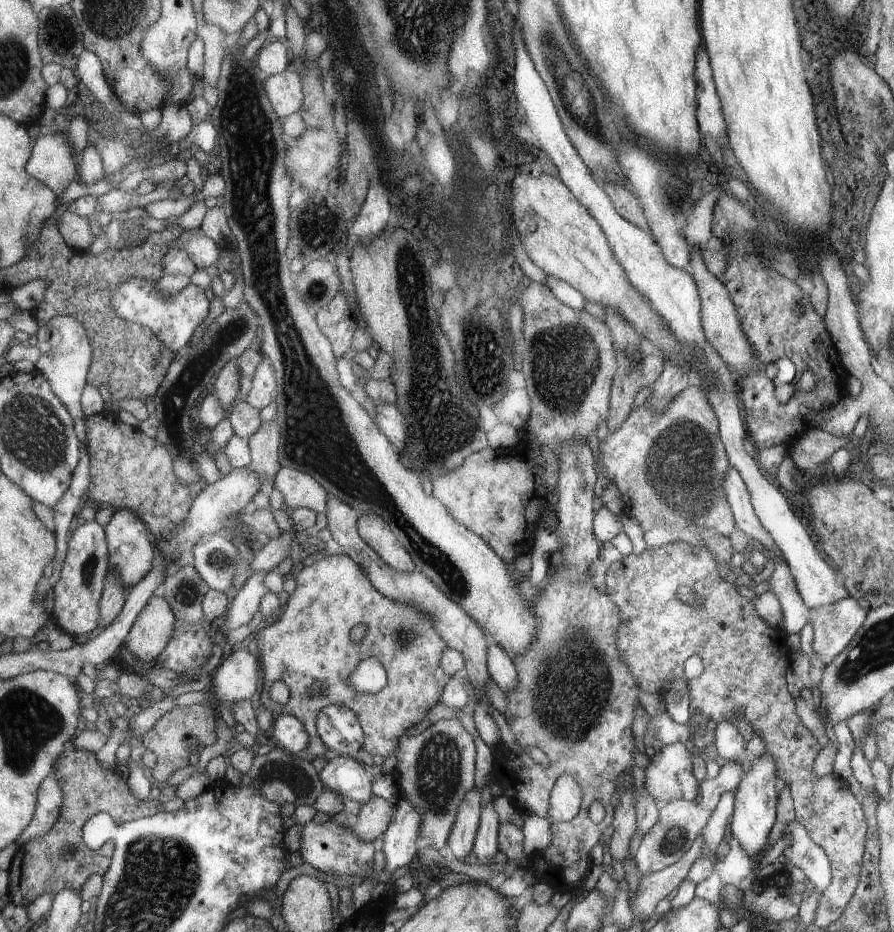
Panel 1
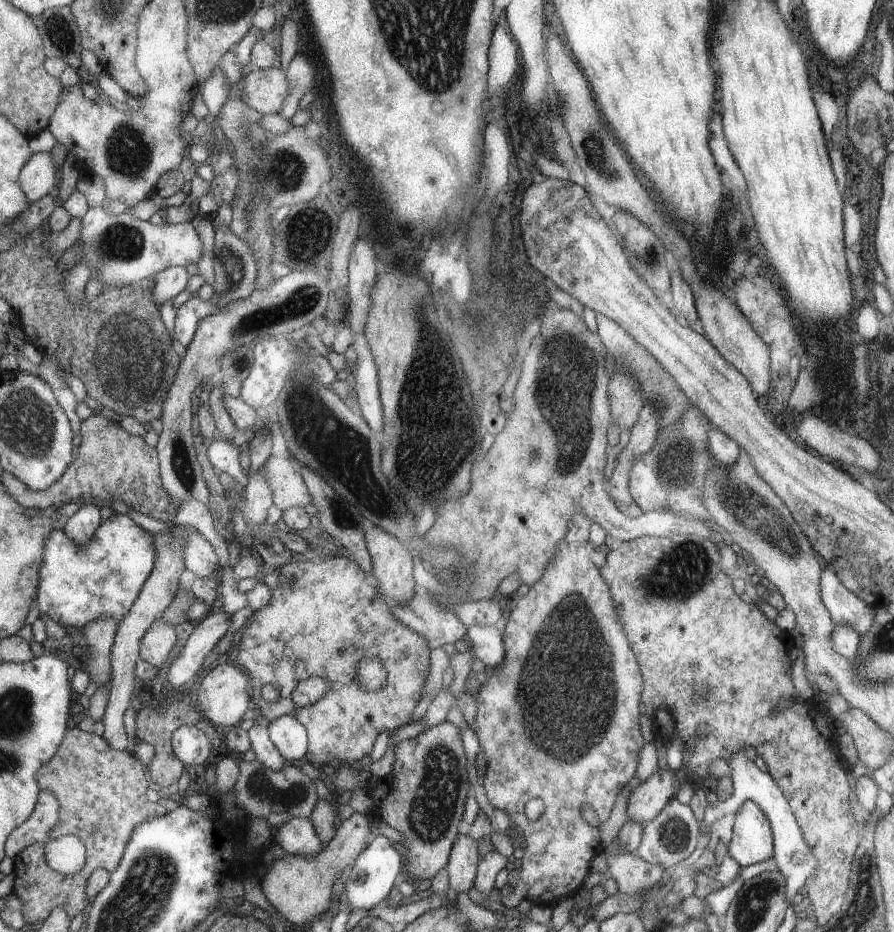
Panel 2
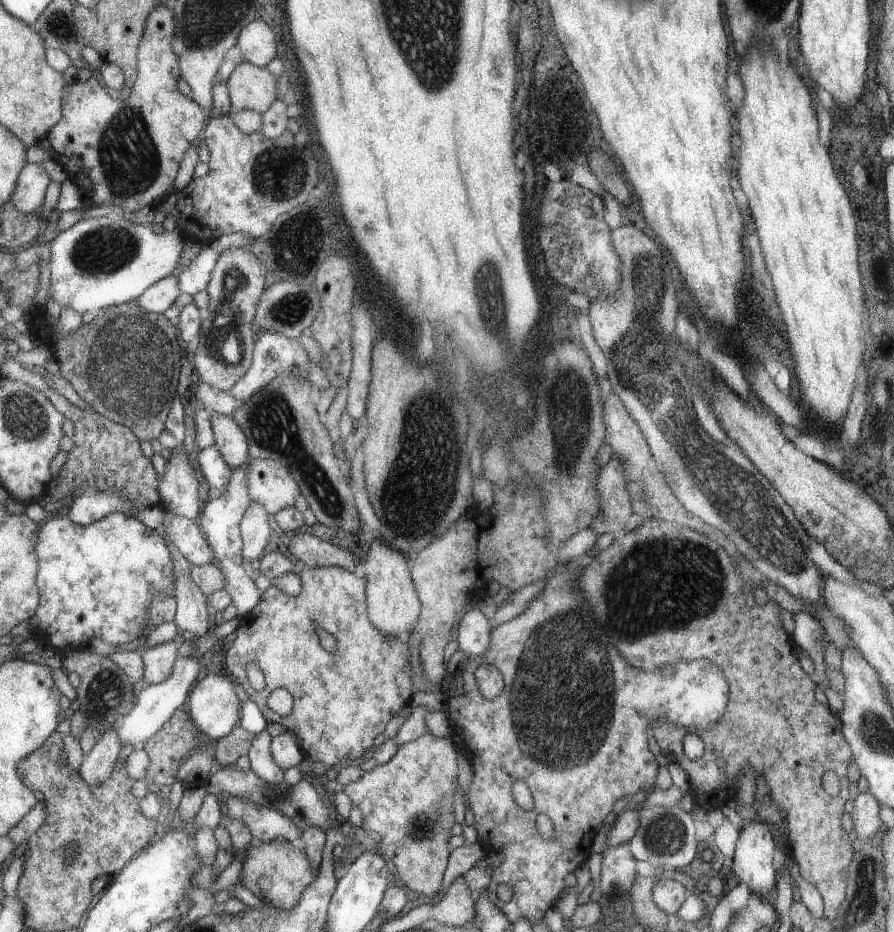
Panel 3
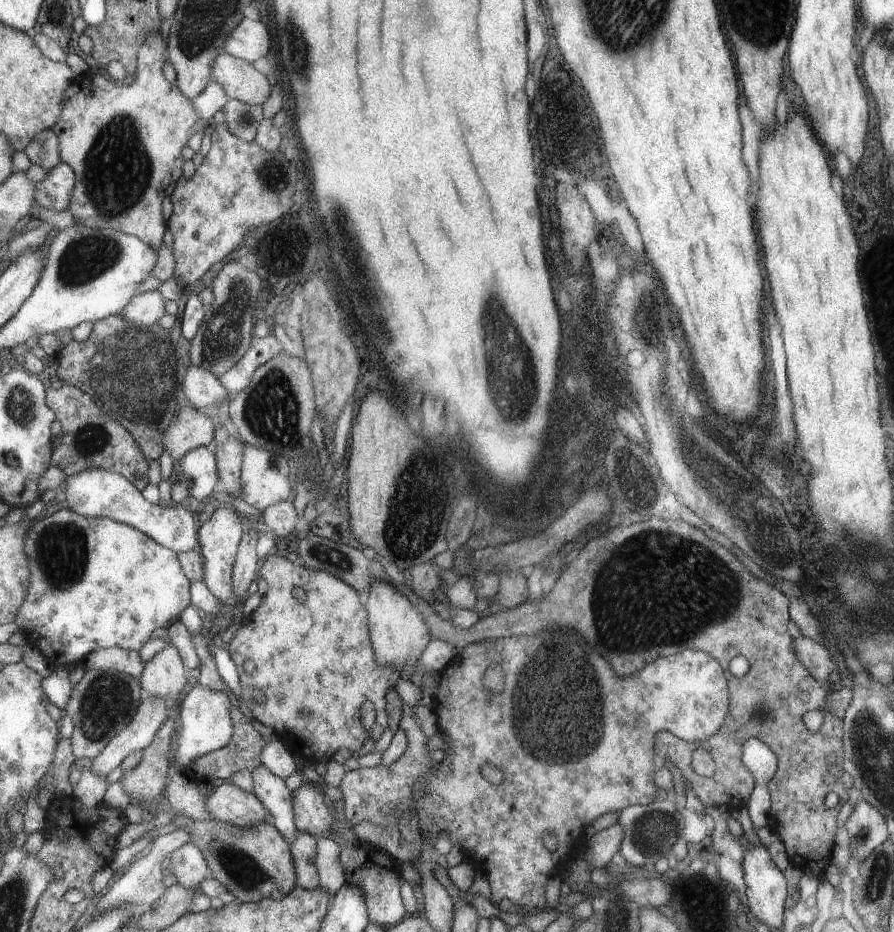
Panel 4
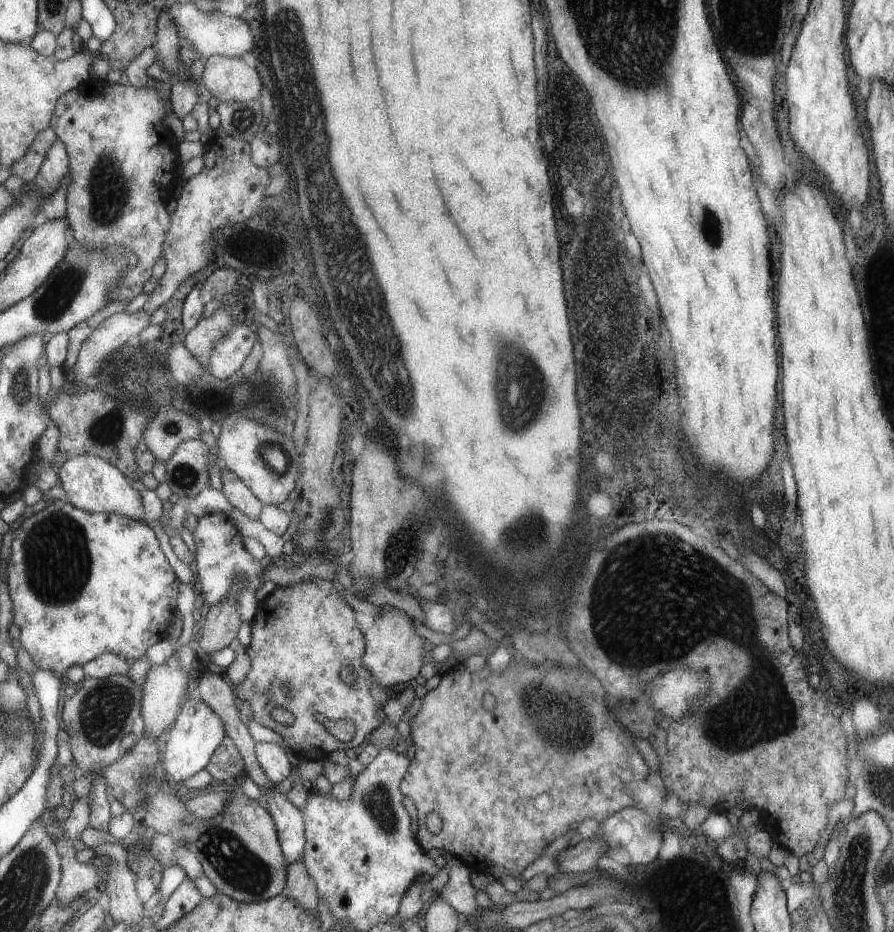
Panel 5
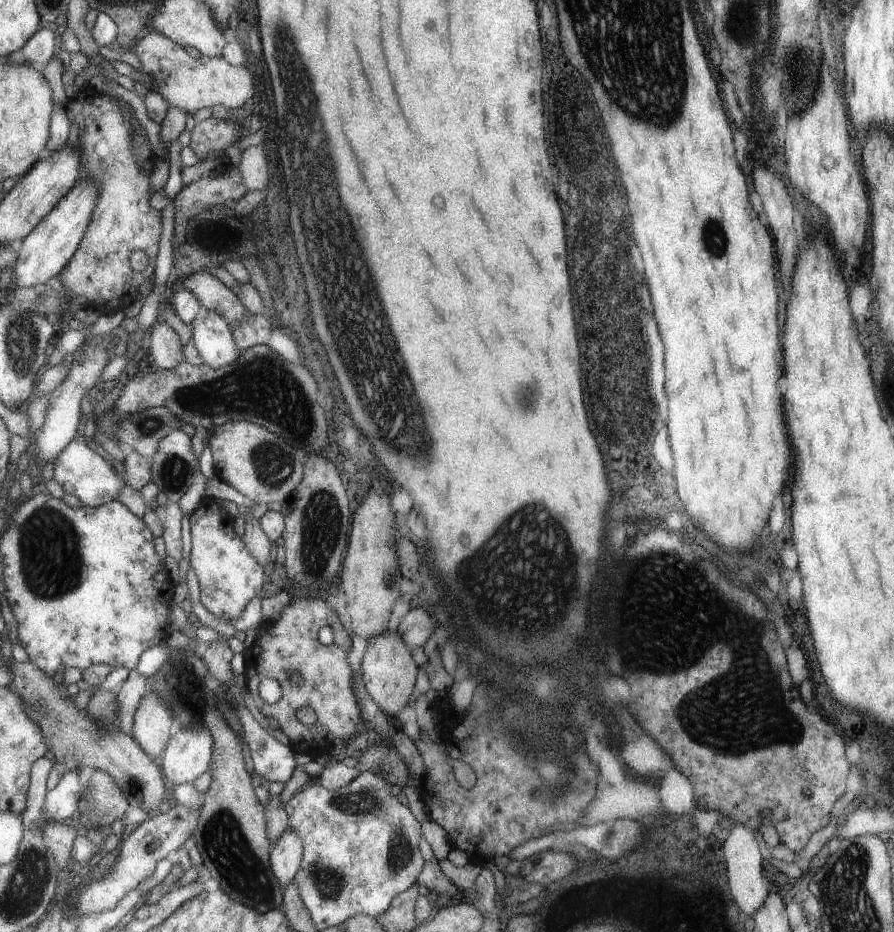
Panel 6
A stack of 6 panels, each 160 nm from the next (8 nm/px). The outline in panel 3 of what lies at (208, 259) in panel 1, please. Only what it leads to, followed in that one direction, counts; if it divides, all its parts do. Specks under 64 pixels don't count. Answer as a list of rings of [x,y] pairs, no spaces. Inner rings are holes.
[[[121,216],[81,219],[70,229],[59,233],[50,243],[52,254],[49,294],[59,306],[73,308],[80,315],[90,310],[99,312],[108,306],[122,305],[137,299],[153,283],[171,275],[185,252],[185,242],[189,241],[190,238],[179,226],[157,234],[149,224],[132,223]]]

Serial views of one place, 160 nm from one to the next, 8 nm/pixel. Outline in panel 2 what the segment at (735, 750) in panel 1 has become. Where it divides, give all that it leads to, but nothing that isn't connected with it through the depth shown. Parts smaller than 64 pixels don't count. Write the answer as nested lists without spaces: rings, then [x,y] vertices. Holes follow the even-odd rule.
[[[743,750],[732,754],[727,760],[730,767],[733,792],[727,798],[718,800],[715,806],[708,806],[704,810],[704,822],[709,826],[713,820],[724,814],[735,814],[740,804],[749,799],[754,802],[767,817],[772,832],[772,858],[775,860],[778,871],[784,875],[785,890],[789,898],[803,886],[807,878],[816,873],[818,860],[813,856],[803,840],[801,829],[792,813],[791,807],[784,797],[783,791],[775,784],[767,771],[761,771],[752,760],[747,758]]]

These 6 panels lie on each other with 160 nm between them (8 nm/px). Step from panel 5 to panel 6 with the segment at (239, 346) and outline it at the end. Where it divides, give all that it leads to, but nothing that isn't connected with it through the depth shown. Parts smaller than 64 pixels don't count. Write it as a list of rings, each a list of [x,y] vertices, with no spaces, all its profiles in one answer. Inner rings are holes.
[[[207,310],[203,320],[197,318],[193,324],[193,340],[208,365],[227,366],[245,351],[239,348],[230,324],[218,312]]]

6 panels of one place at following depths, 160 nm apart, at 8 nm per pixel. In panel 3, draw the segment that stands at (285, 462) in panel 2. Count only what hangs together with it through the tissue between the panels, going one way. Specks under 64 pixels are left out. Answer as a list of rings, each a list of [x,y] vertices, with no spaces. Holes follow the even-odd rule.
[[[249,459],[249,498],[257,501],[268,514],[274,515],[285,507],[293,507],[295,498],[300,494],[299,484],[292,477],[292,473],[283,463],[273,459]]]

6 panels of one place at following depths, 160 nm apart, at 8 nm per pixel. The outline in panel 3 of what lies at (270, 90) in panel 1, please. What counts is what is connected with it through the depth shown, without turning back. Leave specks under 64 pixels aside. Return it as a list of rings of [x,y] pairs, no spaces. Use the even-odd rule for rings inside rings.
[[[249,61],[241,63],[228,78],[232,98],[231,113],[242,110],[265,112],[275,100],[275,76],[265,67],[257,68]]]

